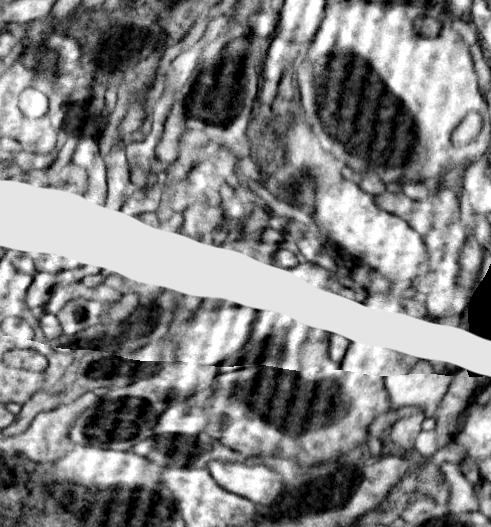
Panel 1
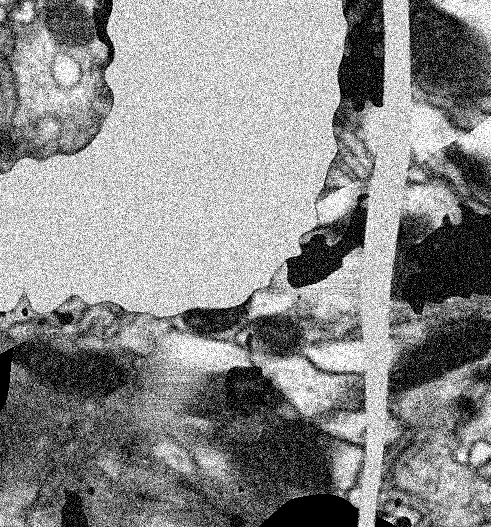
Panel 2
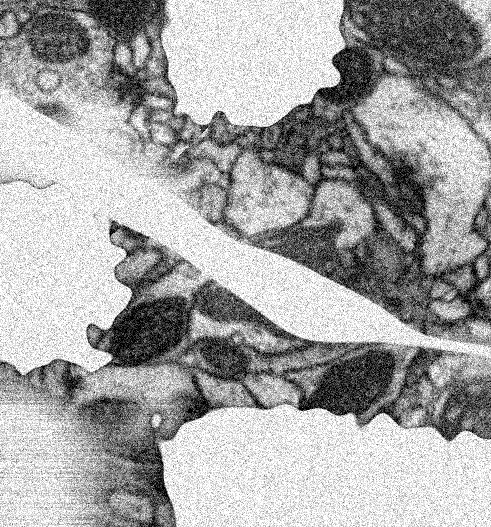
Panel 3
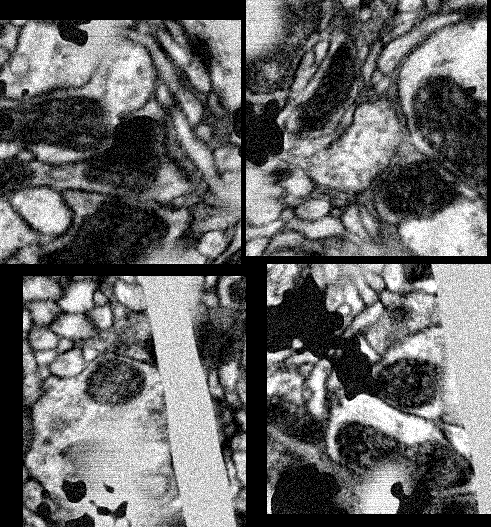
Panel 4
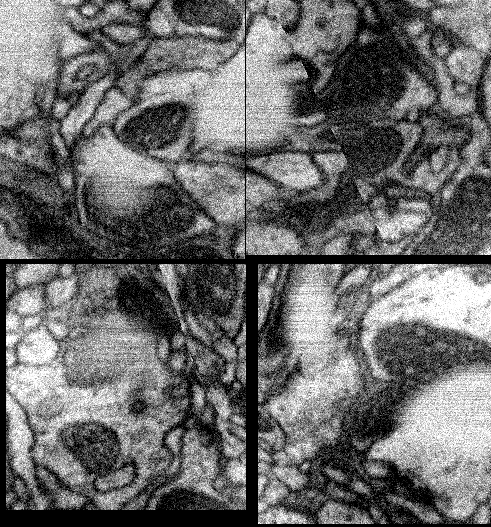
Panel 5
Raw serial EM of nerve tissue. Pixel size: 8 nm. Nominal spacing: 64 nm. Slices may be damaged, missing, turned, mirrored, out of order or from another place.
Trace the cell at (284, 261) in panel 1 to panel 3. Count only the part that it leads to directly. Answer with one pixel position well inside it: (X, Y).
(344, 173)

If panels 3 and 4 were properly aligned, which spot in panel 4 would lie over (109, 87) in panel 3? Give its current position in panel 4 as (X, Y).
(155, 428)

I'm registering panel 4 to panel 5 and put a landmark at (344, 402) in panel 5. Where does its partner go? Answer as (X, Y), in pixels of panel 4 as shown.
(388, 162)

